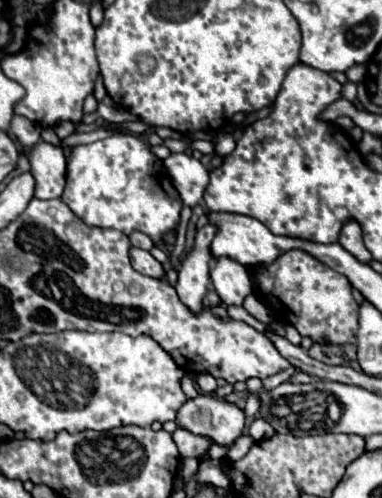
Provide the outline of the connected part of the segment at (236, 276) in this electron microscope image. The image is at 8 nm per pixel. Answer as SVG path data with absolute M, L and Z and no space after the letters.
M226 257L216 261L210 271L210 279L218 297L226 305L242 305L244 299L254 291L246 267L236 261L228 261Z

